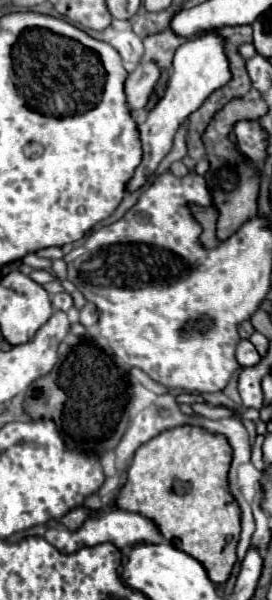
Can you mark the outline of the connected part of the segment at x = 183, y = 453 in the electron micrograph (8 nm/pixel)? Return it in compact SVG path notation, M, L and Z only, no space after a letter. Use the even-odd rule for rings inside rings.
M183 424L161 432L159 436L155 436L135 452L133 464L129 468L127 484L121 488L117 496L119 508L139 512L151 518L159 526L165 540L175 542L179 550L191 554L205 566L209 578L215 584L227 582L231 568L237 562L235 550L237 550L239 532L241 532L241 508L231 496L229 480L227 480L231 458L233 458L231 446L225 436L215 432L205 432L205 428L199 428L199 426Z

